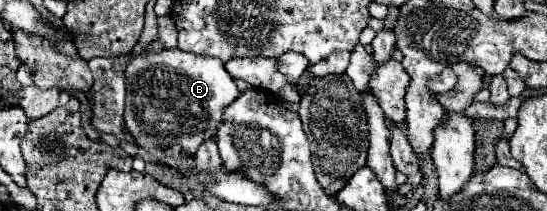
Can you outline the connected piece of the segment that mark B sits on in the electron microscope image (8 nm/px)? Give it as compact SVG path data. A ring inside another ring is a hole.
M179 48L135 56L125 68L125 76L125 124L137 138L137 144L153 154L155 162L165 162L171 168L183 168L183 164L165 160L159 152L159 144L181 144L183 150L193 156L201 142L215 136L223 120L221 110L239 96L233 78L225 74L225 66L219 58L201 58Z

